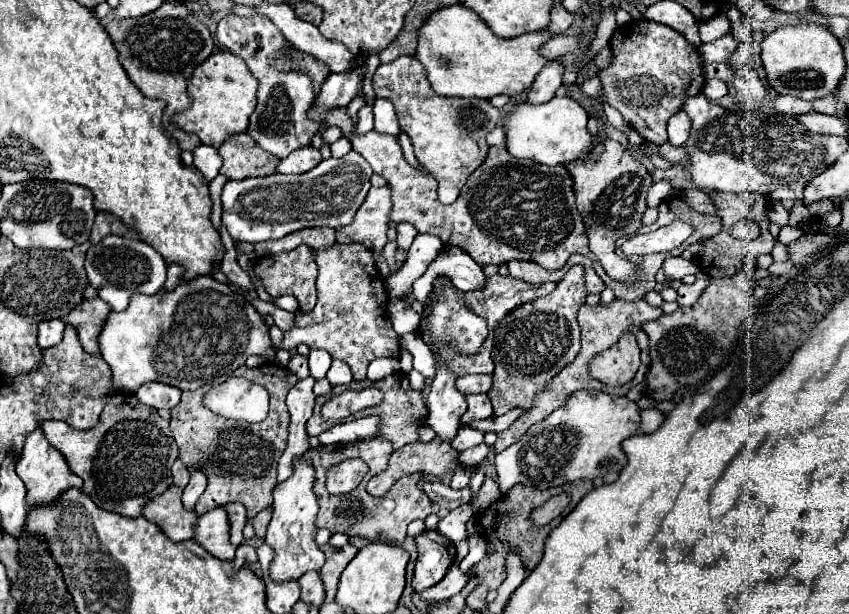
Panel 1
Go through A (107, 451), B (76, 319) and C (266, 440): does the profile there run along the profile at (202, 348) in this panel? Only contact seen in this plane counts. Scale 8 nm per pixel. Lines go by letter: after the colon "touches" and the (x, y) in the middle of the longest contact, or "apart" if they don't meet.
A: touches (123, 393)
B: touches (99, 333)
C: touches (193, 389)

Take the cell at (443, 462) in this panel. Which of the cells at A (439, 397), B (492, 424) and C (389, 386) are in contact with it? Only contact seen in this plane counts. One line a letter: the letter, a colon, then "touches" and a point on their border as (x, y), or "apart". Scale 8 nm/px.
A: touches (442, 440)
B: apart
C: touches (405, 444)

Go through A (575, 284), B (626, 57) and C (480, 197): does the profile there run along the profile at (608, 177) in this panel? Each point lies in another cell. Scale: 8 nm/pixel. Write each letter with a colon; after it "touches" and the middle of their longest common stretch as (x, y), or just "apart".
A: apart
B: apart
C: touches (587, 235)

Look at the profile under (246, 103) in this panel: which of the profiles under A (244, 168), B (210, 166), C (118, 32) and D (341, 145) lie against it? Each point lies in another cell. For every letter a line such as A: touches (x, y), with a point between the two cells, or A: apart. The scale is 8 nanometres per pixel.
A: touches (230, 136)
B: touches (210, 145)
C: touches (190, 102)
D: apart

